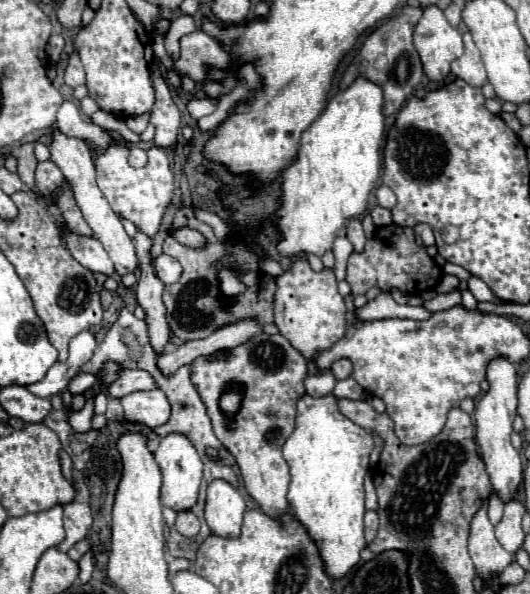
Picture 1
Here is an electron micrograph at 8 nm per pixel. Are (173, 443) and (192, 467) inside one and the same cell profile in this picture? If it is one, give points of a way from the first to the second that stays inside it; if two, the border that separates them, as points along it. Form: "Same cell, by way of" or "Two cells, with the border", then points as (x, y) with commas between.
Same cell, by way of (185, 456)

